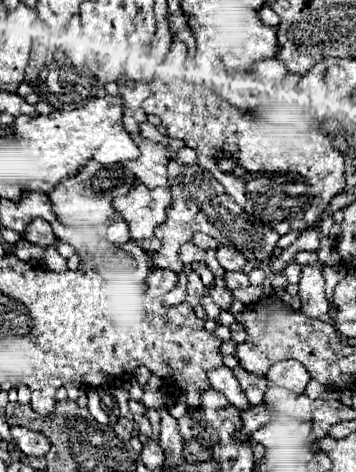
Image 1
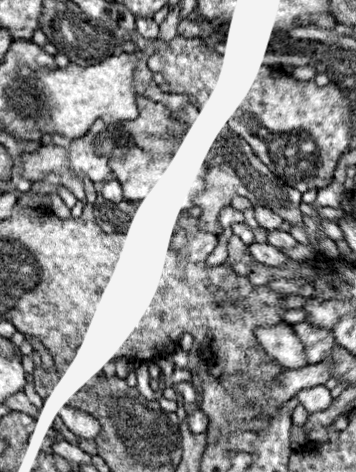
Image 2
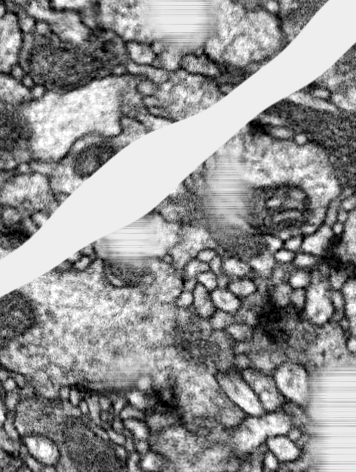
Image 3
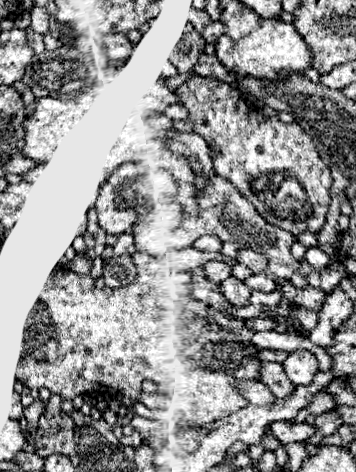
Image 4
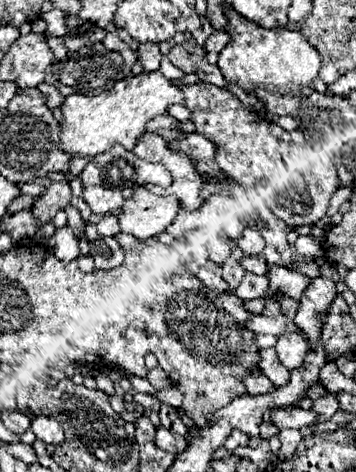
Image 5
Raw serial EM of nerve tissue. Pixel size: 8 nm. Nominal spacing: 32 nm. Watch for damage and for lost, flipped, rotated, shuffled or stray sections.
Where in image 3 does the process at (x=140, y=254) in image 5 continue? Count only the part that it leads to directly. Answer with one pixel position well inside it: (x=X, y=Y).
(x=53, y=325)

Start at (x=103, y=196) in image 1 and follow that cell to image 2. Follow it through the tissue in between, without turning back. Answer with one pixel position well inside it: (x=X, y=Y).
(x=91, y=156)

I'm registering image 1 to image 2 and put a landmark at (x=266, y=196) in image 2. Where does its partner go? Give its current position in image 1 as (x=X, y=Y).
(x=236, y=236)

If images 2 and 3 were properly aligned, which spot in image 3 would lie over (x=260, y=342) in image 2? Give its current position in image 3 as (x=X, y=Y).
(x=221, y=387)

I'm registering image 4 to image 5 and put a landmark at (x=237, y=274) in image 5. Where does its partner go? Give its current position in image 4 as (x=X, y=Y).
(x=244, y=292)

